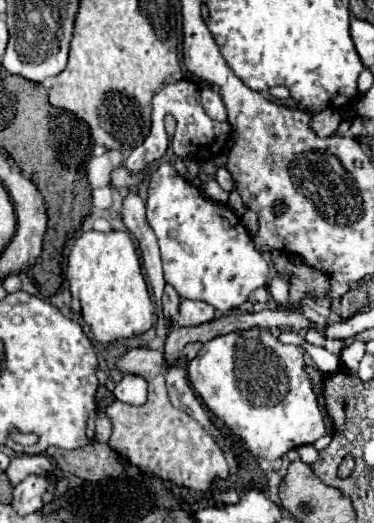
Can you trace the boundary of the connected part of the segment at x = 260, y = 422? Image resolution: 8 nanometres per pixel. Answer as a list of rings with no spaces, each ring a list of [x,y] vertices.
[[[252,328],[242,332],[230,332],[218,336],[202,346],[198,358],[188,364],[188,380],[192,388],[200,394],[210,412],[214,412],[230,428],[234,436],[256,456],[266,460],[276,460],[288,450],[304,444],[314,444],[326,434],[324,416],[318,404],[318,396],[312,388],[308,374],[304,372],[304,354],[298,346],[282,344],[270,332]]]

